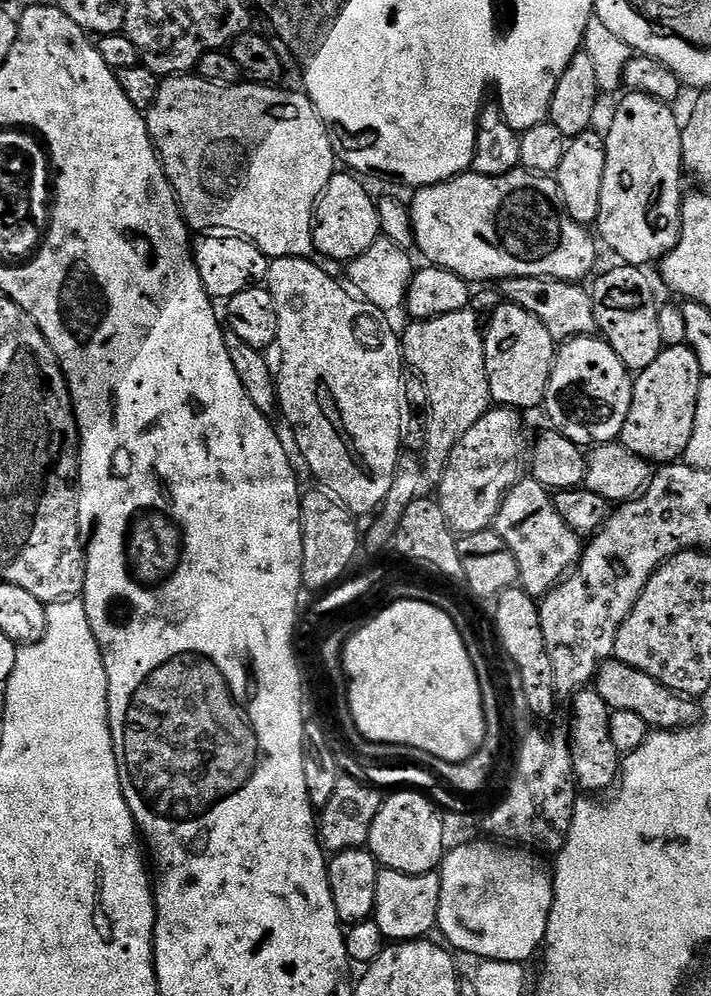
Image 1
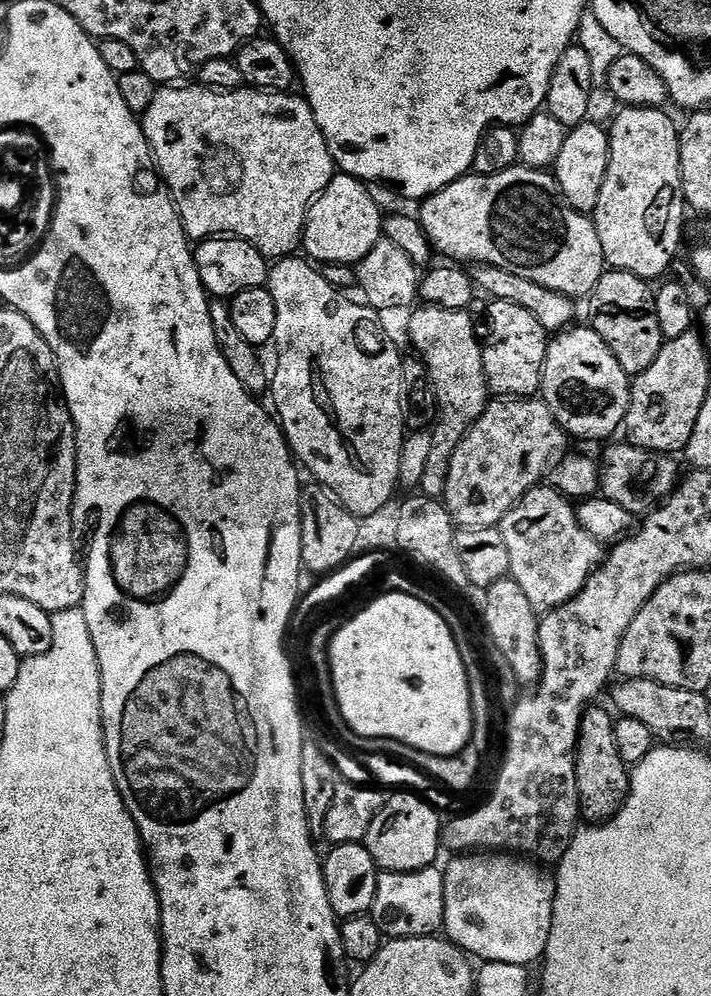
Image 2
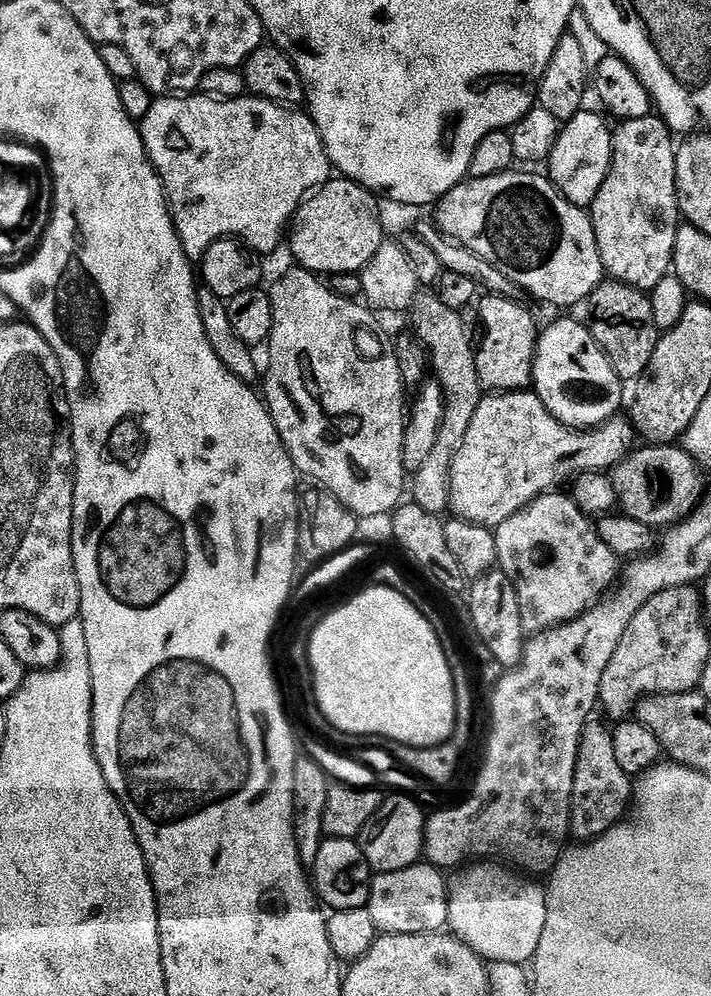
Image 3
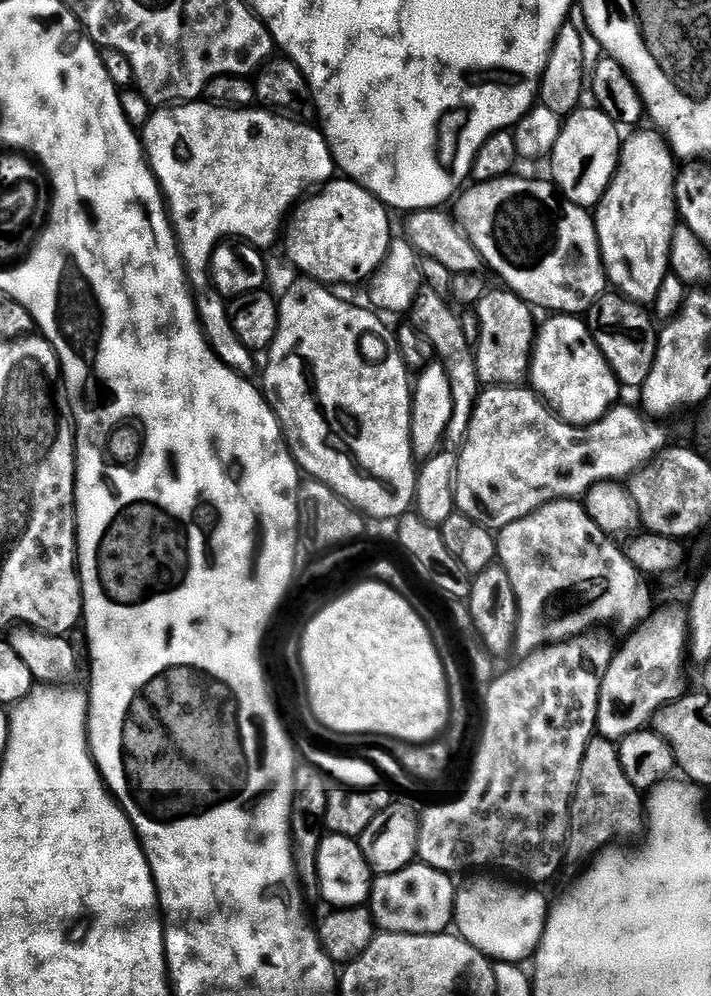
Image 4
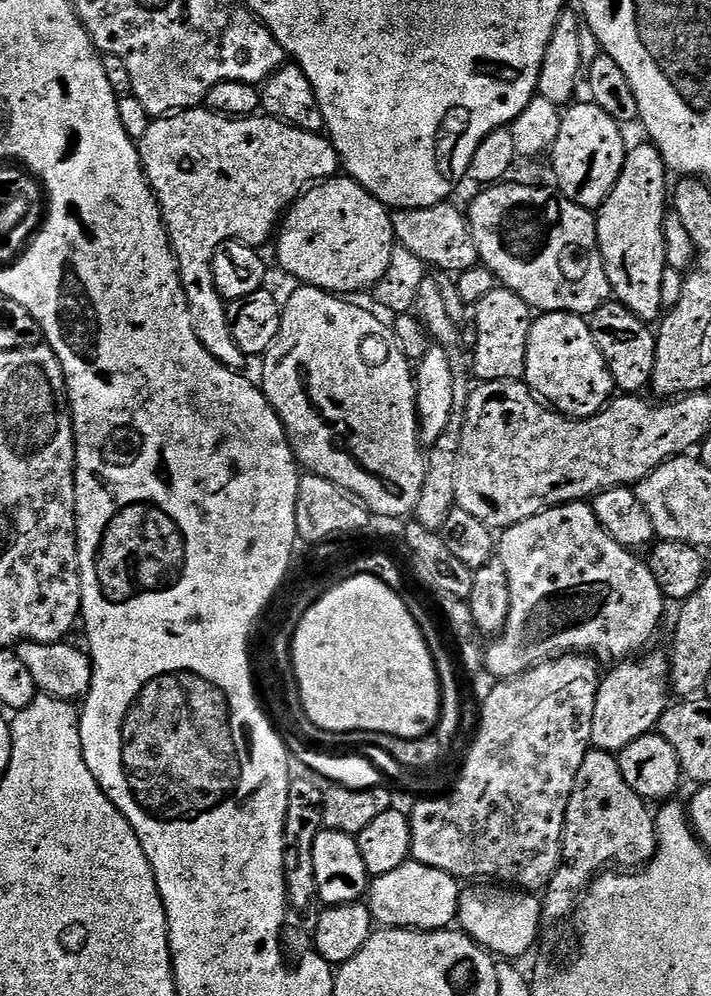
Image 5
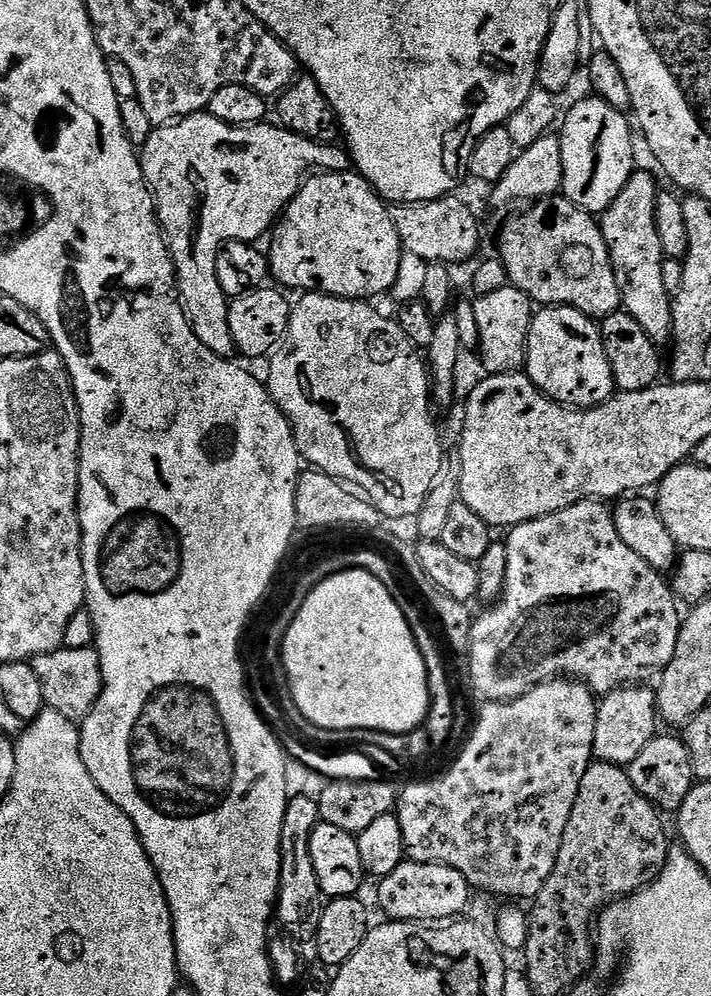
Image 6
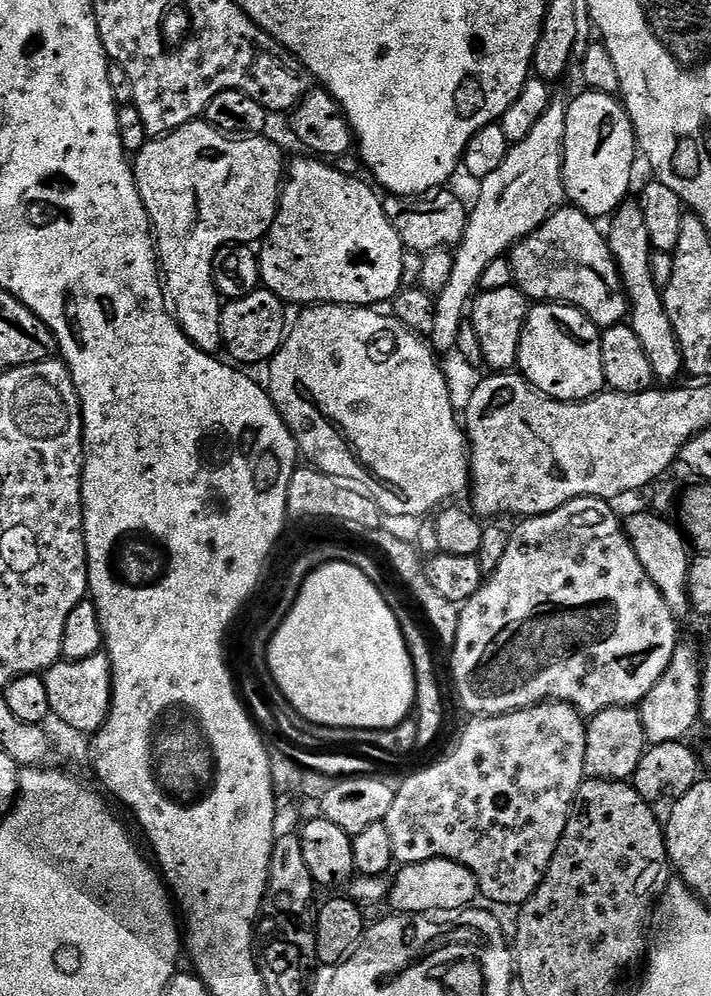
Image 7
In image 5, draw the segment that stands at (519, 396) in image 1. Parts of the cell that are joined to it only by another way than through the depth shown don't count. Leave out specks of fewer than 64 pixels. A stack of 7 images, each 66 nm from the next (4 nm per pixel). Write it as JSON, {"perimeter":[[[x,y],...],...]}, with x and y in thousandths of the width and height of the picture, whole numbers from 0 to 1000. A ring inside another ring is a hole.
{"perimeter":[[[699,287],[678,303],[667,307],[667,325],[669,321],[669,378],[671,383],[731,382],[737,377],[737,368],[743,362],[743,340],[748,337],[750,310],[744,309],[727,293],[716,289]]]}

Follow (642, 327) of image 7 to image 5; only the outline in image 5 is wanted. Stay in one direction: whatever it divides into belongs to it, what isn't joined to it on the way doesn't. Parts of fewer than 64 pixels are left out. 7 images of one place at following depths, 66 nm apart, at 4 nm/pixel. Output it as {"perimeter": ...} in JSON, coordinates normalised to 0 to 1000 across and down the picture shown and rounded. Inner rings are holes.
{"perimeter":[[[917,143],[907,144],[896,149],[882,150],[875,175],[850,206],[837,214],[838,242],[844,245],[844,257],[850,261],[850,270],[865,300],[904,321],[923,323],[930,320],[928,308],[934,305],[934,273],[941,272],[934,227],[942,213],[942,170],[934,164],[934,157],[927,149]]]}

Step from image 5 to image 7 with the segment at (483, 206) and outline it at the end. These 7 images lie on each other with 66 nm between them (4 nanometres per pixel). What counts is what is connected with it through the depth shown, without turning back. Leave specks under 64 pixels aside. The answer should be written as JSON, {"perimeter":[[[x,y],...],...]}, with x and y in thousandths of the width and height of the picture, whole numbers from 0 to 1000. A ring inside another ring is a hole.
{"perimeter":[[[789,207],[771,218],[767,225],[762,226],[757,231],[751,231],[744,237],[730,242],[722,248],[717,254],[717,260],[720,266],[726,268],[726,280],[723,282],[724,288],[730,289],[738,297],[743,298],[744,302],[748,303],[781,303],[783,305],[802,305],[805,308],[819,311],[833,322],[838,324],[838,328],[848,331],[852,329],[862,329],[866,325],[876,325],[885,320],[886,317],[886,306],[883,304],[883,294],[878,292],[876,285],[872,284],[872,273],[866,270],[866,260],[862,259],[861,253],[855,249],[855,242],[851,234],[844,233],[838,230],[840,222],[834,218],[827,217],[823,213],[817,213],[814,209],[803,207]]]}

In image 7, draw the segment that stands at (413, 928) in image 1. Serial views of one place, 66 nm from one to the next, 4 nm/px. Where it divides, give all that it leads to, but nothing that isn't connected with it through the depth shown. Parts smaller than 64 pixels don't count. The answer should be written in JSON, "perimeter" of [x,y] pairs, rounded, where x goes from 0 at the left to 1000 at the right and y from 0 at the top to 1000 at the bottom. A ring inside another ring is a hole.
{"perimeter":[[[601,863],[586,867],[567,868],[550,883],[544,907],[557,918],[640,918],[672,904],[675,891],[667,878],[637,863]]]}

